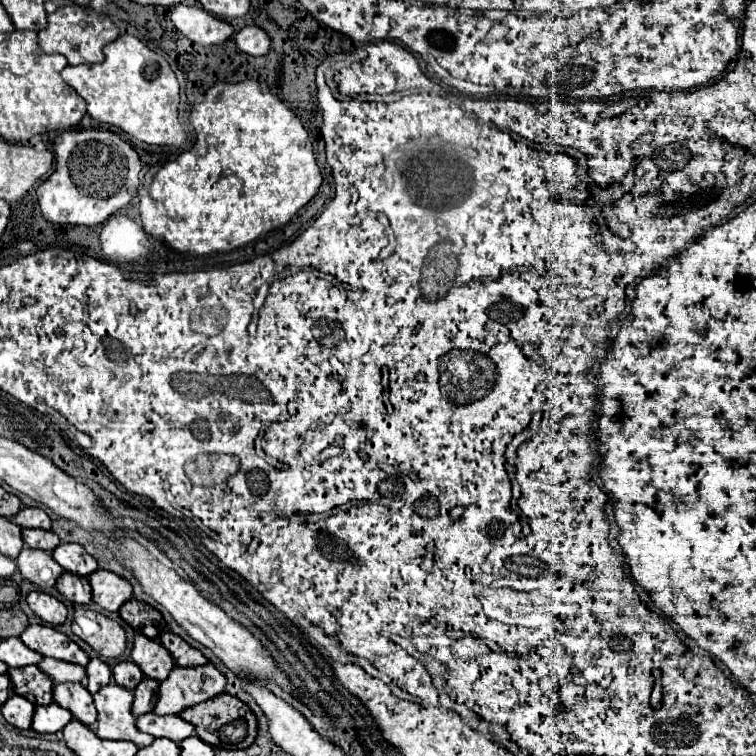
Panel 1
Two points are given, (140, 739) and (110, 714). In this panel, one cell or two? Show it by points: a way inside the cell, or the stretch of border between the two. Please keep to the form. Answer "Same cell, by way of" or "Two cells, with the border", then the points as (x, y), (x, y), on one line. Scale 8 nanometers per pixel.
Same cell, by way of (123, 728)

